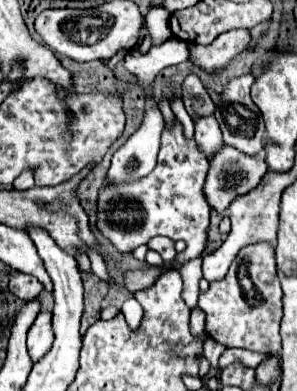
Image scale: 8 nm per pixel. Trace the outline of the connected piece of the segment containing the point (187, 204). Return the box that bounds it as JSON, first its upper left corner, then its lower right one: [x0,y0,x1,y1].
[97,120,209,269]

